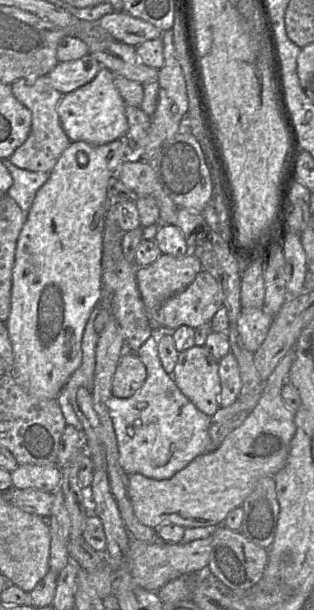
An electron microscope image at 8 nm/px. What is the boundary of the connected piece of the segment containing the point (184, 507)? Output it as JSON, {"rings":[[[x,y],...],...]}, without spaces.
{"rings":[[[290,349],[268,379],[263,382],[263,391],[251,414],[238,428],[226,436],[218,449],[197,456],[170,479],[155,480],[142,474],[128,476],[128,495],[134,514],[140,523],[152,529],[169,524],[176,524],[183,528],[214,528],[223,525],[228,513],[242,506],[261,478],[274,477],[284,467],[290,442],[296,432],[296,425],[294,413],[284,404],[281,390],[288,383],[288,374],[294,360],[295,351]]]}

